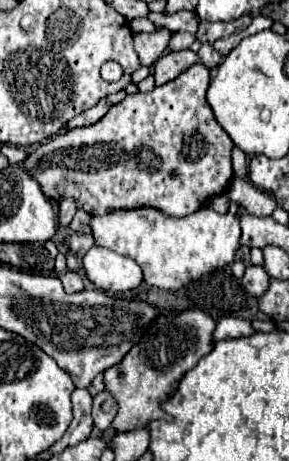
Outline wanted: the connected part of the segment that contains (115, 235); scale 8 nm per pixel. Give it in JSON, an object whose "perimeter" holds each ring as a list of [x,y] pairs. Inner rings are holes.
{"perimeter":[[[150,206],[138,210],[110,210],[104,216],[92,216],[90,226],[98,246],[134,258],[144,272],[144,282],[164,290],[178,290],[202,274],[230,264],[240,244],[238,218],[218,214],[208,206],[184,218],[172,218]]]}

